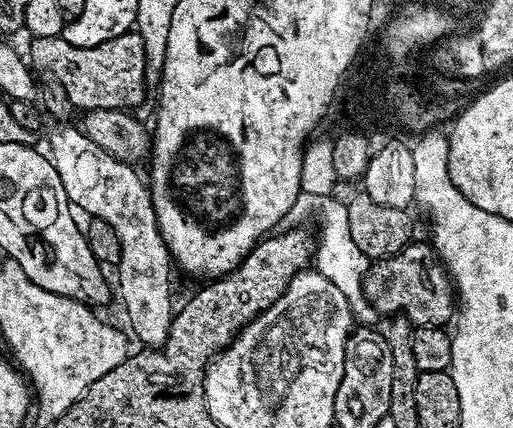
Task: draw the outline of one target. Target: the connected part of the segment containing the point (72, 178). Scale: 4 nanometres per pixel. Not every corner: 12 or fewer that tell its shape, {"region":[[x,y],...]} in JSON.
{"region":[[71,122],[45,132],[68,201],[109,222],[130,335],[169,334],[173,261],[148,185]]}

